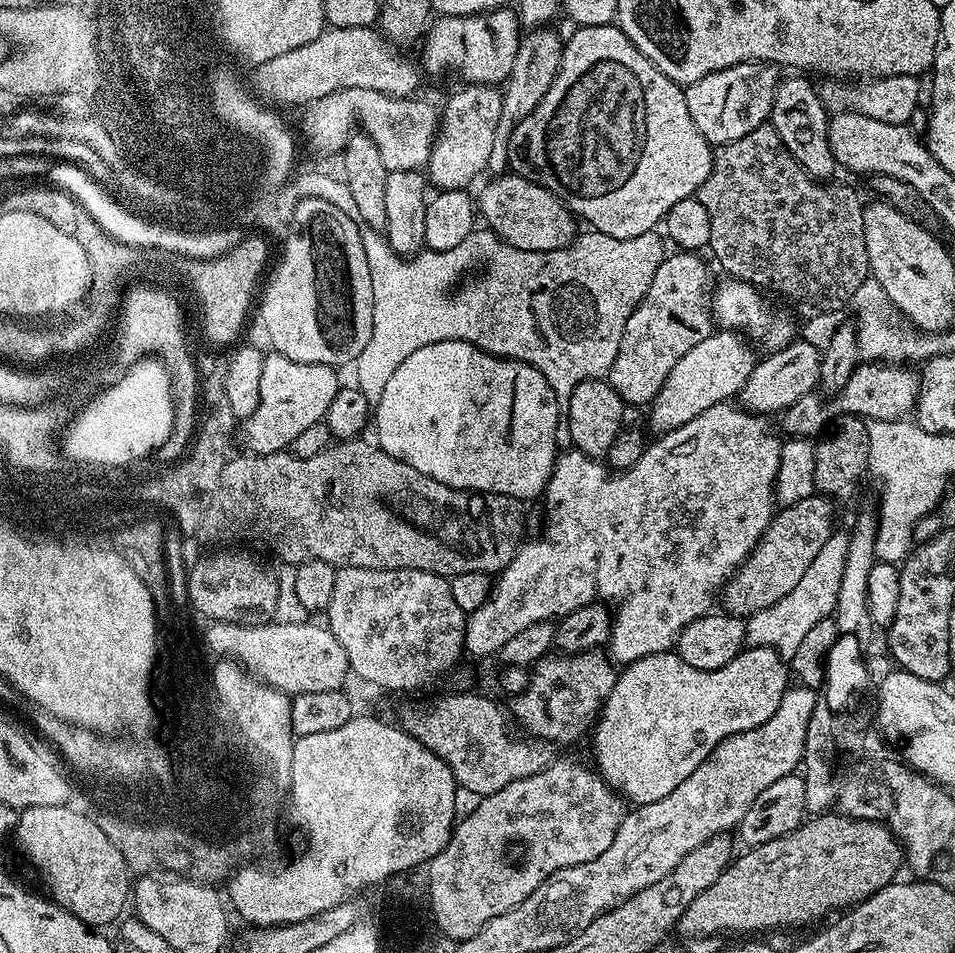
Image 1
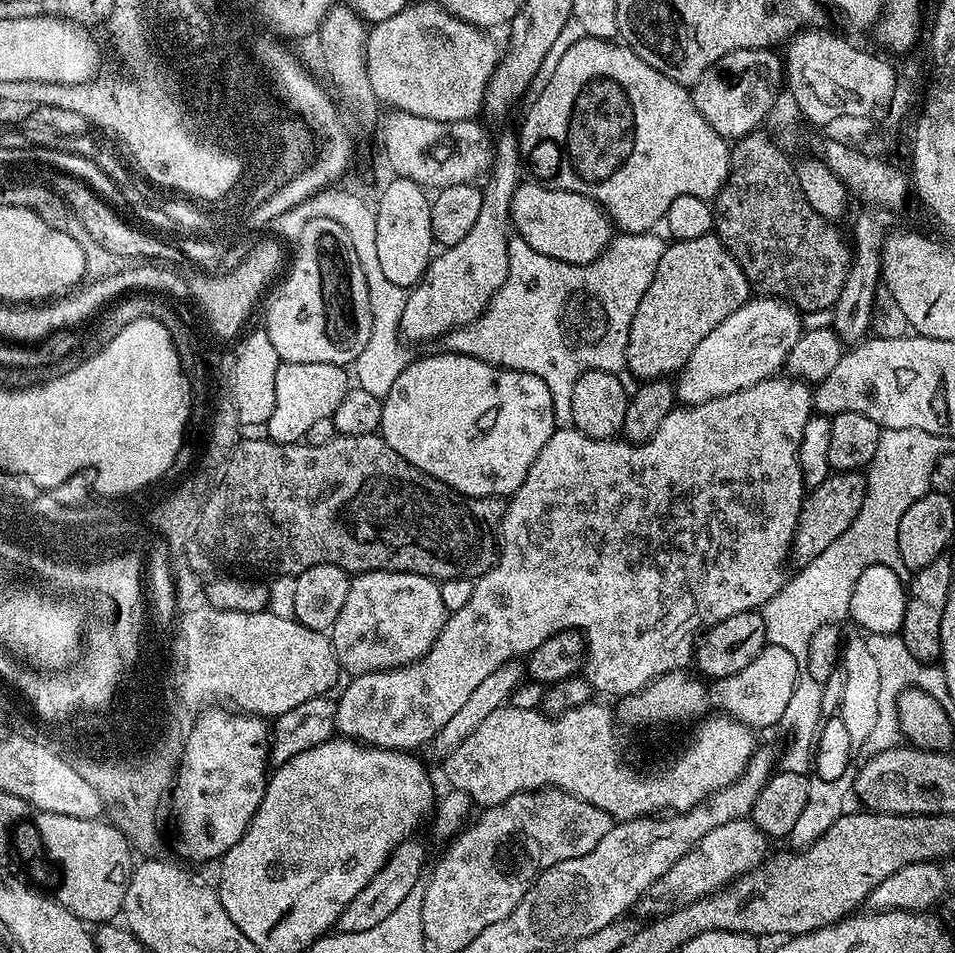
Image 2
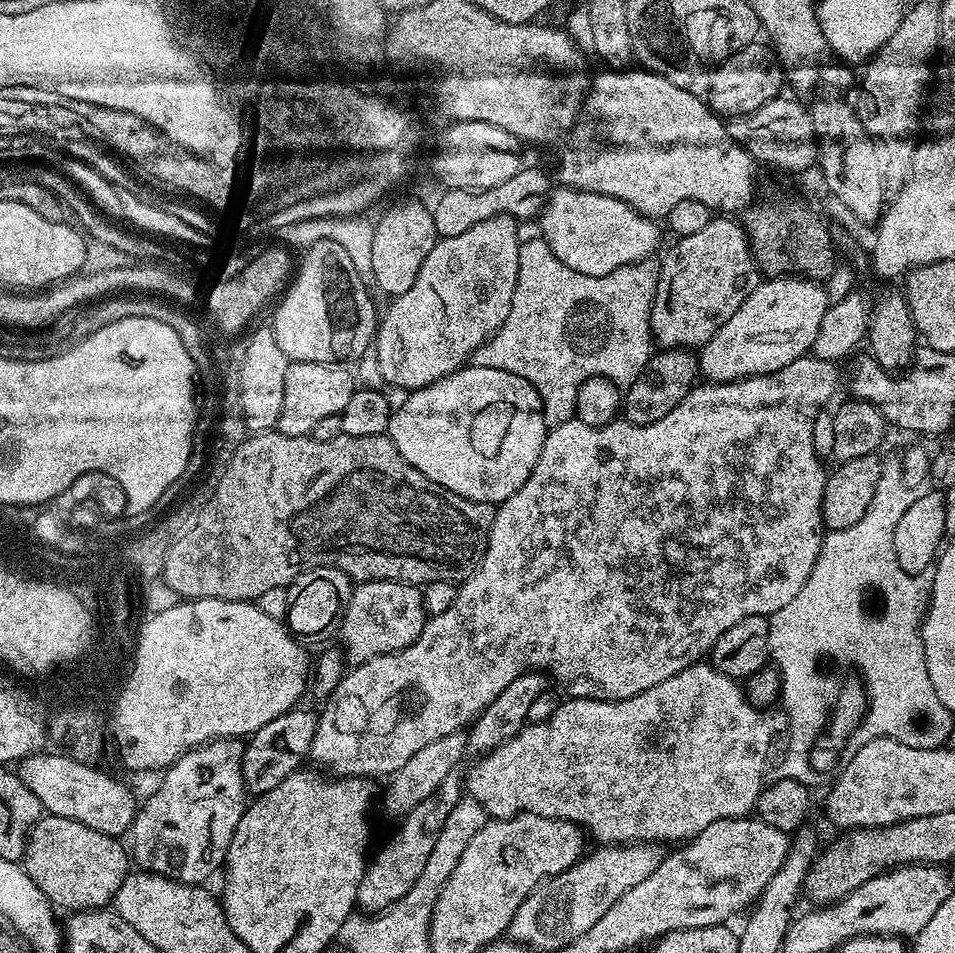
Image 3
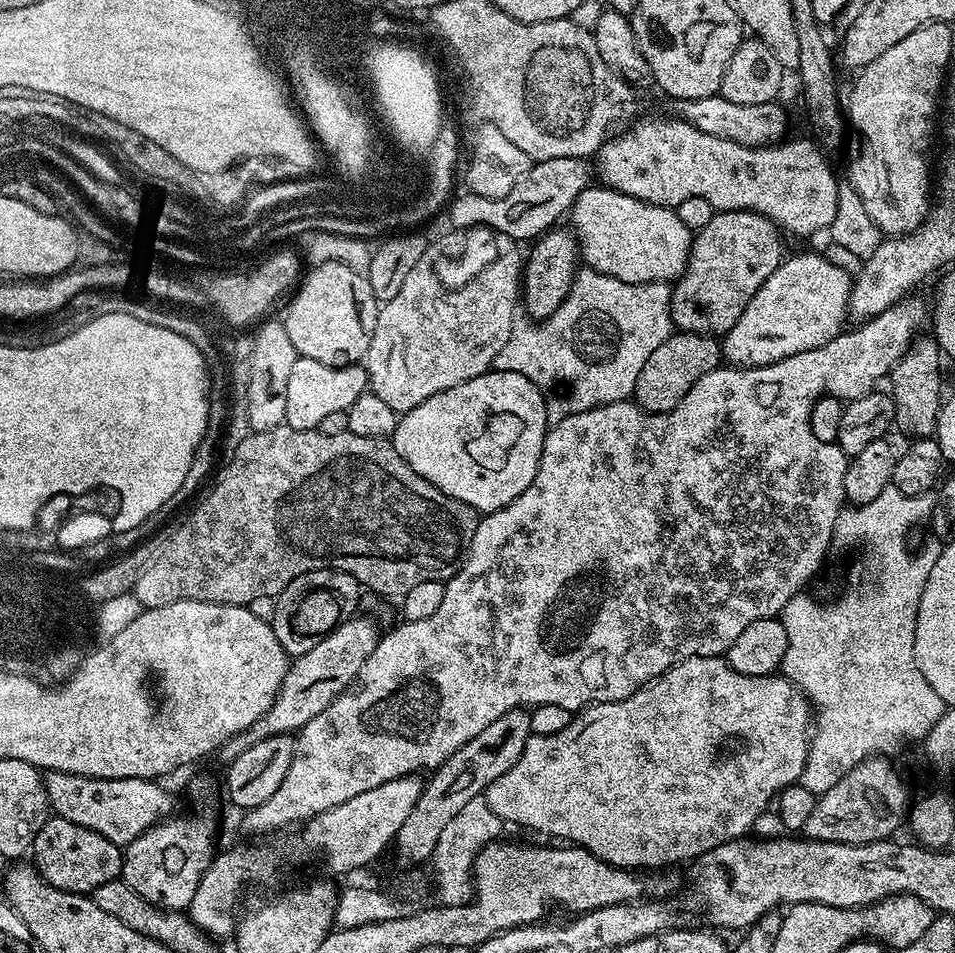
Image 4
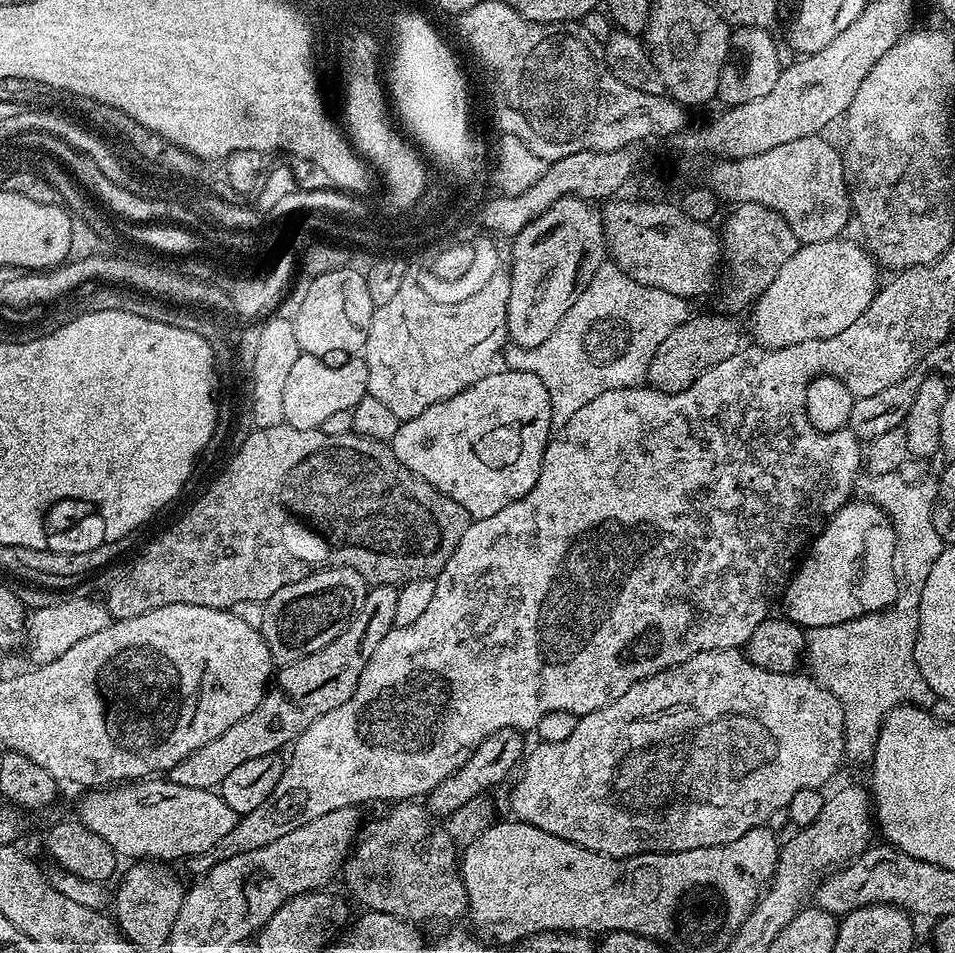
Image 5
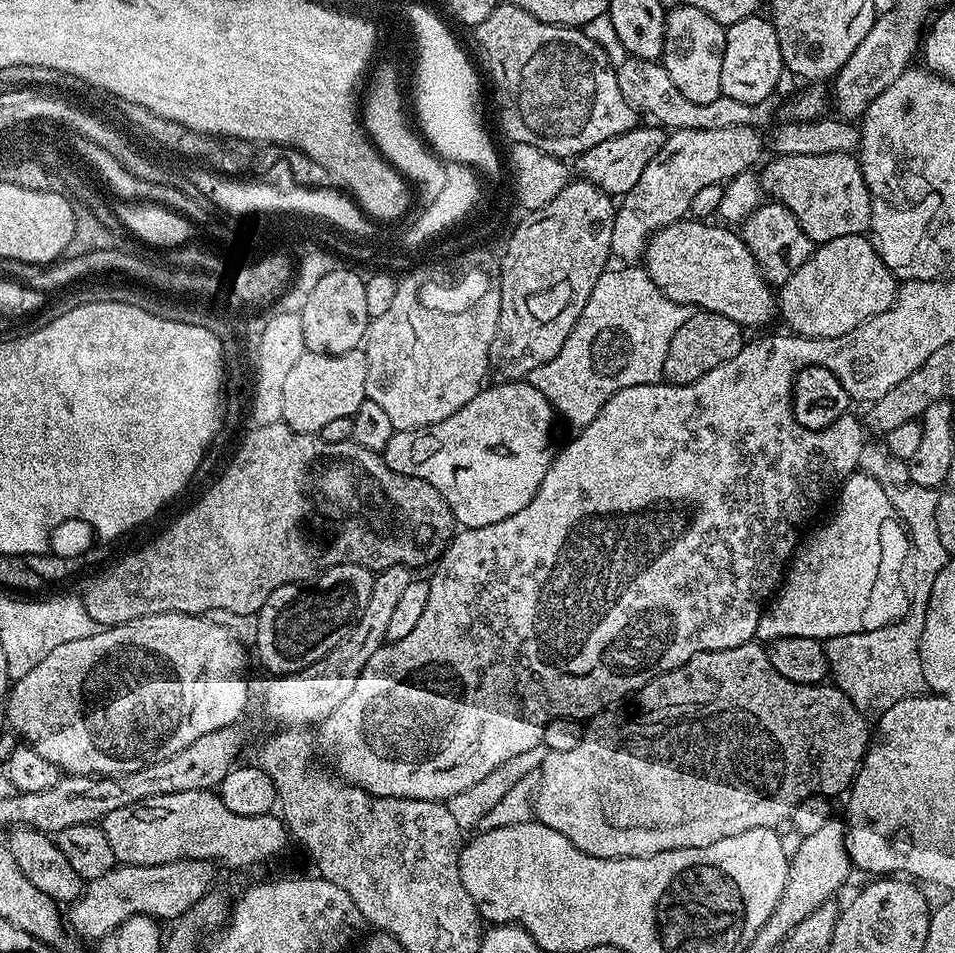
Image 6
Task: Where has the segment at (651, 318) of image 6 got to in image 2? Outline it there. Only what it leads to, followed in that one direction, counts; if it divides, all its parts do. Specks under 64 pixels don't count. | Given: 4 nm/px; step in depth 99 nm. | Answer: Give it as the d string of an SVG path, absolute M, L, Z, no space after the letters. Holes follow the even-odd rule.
M655 231L613 235L608 249L589 264L571 264L558 258L546 258L546 254L538 254L534 246L527 244L520 236L513 235L508 241L510 266L506 282L502 282L488 303L487 310L477 320L448 333L447 347L458 354L495 364L497 368L513 368L515 372L529 372L542 378L554 402L556 428L573 427L570 394L579 376L586 371L620 374L628 367L626 346L630 338L630 322L634 322L642 294L646 294L650 282L654 282L658 262L662 262L666 247L665 237L656 235Z

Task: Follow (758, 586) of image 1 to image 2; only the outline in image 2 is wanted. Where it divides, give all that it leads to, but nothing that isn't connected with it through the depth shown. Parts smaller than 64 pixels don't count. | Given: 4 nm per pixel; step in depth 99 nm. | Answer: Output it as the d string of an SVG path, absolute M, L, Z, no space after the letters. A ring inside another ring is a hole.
M860 470L851 472L833 471L826 478L826 482L822 482L817 488L811 489L804 497L804 505L800 511L800 517L796 523L796 533L792 539L791 559L797 560L797 565L803 566L814 562L814 558L818 558L818 554L822 554L822 550L826 550L826 546L830 546L830 542L834 542L834 538L839 538L845 530L850 530L850 522L854 522L854 518L858 518L858 510L862 510L862 502L868 493L869 477L864 477L865 473Z

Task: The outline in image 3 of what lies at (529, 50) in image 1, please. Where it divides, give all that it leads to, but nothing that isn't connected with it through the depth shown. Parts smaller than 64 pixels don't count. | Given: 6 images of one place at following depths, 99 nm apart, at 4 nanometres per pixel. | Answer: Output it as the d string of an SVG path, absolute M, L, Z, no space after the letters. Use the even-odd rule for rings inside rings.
M495 216L486 218L486 222L478 222L478 226L470 226L470 230L466 230L466 234L437 239L434 250L430 250L430 254L426 254L426 262L422 262L422 270L418 270L418 278L414 278L414 286L410 286L410 290L406 290L406 294L395 297L389 303L392 305L385 312L383 309L382 315L379 317L374 337L374 355L385 385L393 384L396 388L404 388L403 390L415 390L430 382L438 382L438 378L449 376L450 373L465 367L471 361L474 350L478 350L478 346L487 344L492 339L492 335L502 326L502 322L506 322L506 314L510 314L514 286L518 282L518 250L522 243L522 235L520 236L516 227L518 227L518 221L515 216Z

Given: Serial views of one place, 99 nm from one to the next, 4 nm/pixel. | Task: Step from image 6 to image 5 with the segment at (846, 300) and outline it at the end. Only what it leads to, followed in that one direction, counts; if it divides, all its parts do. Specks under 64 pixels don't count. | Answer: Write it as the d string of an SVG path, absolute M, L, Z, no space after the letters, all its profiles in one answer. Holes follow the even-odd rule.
M844 239L801 244L793 256L786 258L774 282L766 286L751 309L753 341L759 347L785 348L798 342L834 338L870 306L882 284L876 273L878 265L863 243Z

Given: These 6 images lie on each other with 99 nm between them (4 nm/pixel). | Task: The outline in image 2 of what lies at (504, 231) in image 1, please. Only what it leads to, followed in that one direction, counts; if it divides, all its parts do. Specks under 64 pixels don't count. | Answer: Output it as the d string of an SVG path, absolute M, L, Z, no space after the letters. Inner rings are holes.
M522 182L512 195L511 227L538 254L571 264L594 262L612 243L614 225L596 201L544 182Z

